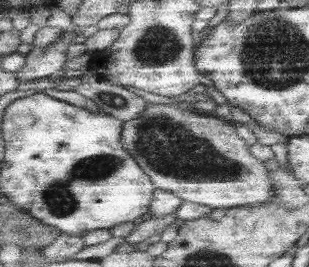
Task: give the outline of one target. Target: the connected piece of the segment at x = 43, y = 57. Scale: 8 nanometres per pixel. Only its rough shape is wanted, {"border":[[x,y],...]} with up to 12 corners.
{"border":[[77,31],[65,34],[49,48],[34,48],[21,83],[39,81],[65,69]]}

